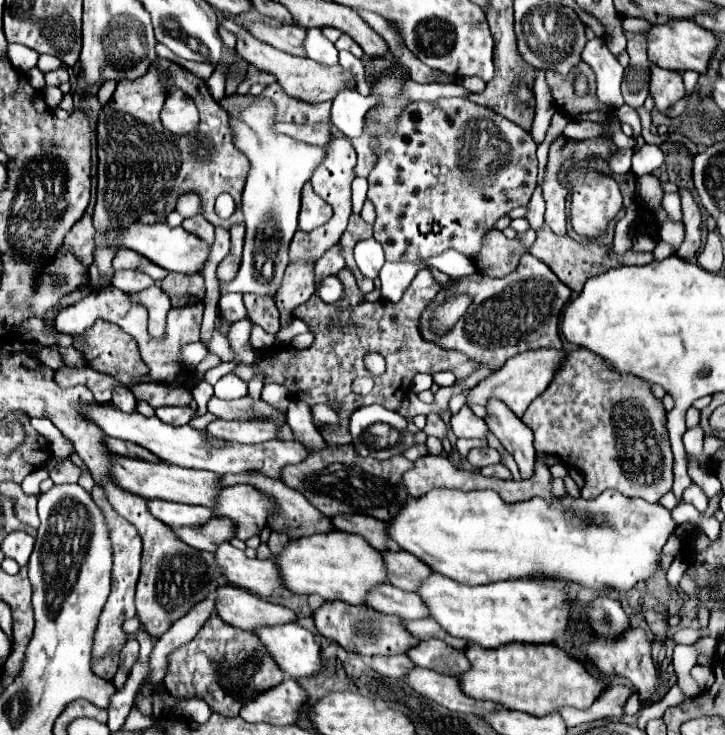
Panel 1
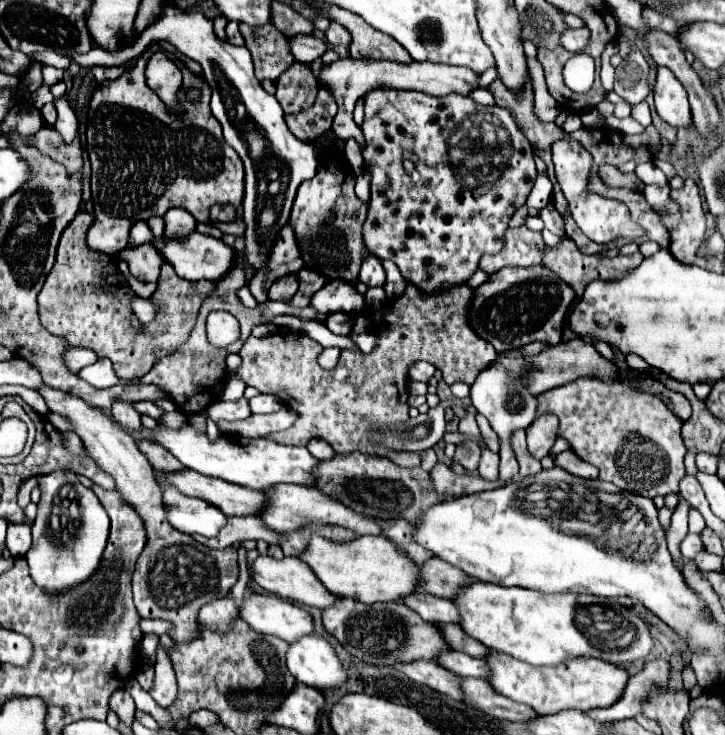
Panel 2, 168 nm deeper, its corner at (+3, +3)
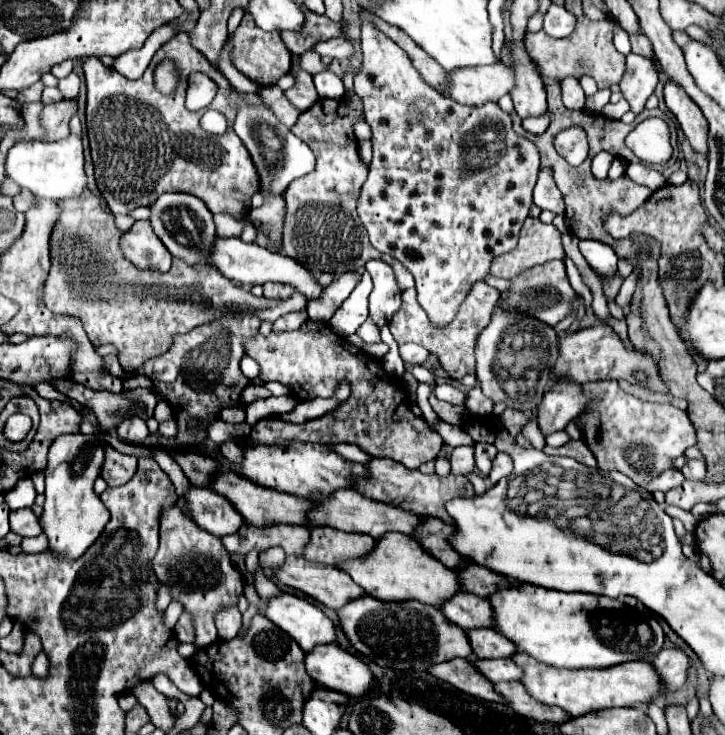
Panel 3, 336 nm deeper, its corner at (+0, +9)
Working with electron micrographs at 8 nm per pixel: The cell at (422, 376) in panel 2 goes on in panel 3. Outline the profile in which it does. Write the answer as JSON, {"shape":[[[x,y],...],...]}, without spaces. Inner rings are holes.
{"shape":[[[409,343],[409,345],[399,345],[399,355],[401,355],[403,361],[407,361],[411,365],[421,365],[427,359],[429,351],[419,347],[419,345],[411,345]]]}

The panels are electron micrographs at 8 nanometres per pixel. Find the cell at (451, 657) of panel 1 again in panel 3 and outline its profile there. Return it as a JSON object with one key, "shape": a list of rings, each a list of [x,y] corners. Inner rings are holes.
{"shape":[[[477,659],[475,661],[477,669],[493,683],[501,681],[521,681],[523,679],[523,669],[515,665],[513,659]]]}

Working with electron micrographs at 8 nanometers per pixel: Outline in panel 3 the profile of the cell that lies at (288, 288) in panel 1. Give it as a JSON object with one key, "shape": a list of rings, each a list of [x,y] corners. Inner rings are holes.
{"shape":[[[265,283],[263,285],[263,297],[267,299],[289,299],[293,295],[293,287],[279,285],[279,283]]]}

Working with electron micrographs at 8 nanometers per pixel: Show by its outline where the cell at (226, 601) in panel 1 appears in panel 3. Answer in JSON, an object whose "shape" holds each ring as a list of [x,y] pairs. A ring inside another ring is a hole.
{"shape":[[[281,593],[269,599],[265,617],[289,633],[305,653],[315,645],[337,643],[333,621],[317,605],[297,595]]]}

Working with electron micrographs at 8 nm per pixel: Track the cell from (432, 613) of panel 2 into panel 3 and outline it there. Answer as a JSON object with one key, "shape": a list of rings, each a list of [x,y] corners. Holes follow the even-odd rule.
{"shape":[[[457,593],[447,605],[441,607],[443,615],[461,629],[483,629],[493,627],[493,607],[489,599],[477,597],[473,593]]]}

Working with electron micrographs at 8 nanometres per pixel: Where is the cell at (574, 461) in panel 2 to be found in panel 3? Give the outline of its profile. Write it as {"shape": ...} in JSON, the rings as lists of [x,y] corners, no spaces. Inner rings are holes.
{"shape":[[[569,441],[563,447],[549,447],[549,445],[545,445],[543,451],[547,455],[565,455],[565,457],[577,459],[579,463],[583,463],[587,467],[593,467],[593,469],[597,467],[597,461],[595,461],[595,457],[593,457],[593,453],[591,453],[591,449],[587,447],[585,441]]]}

